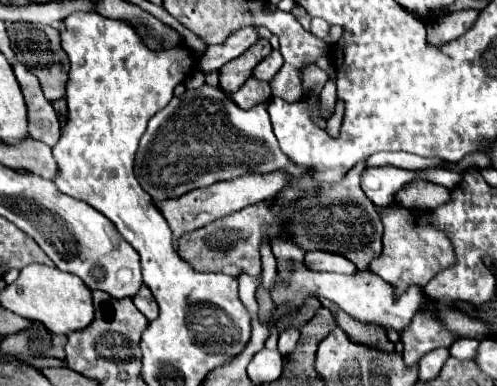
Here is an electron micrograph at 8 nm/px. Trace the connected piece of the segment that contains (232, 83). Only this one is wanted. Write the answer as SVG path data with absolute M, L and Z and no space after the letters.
M259 40L243 56L227 62L219 70L219 88L223 88L225 94L233 94L235 90L239 90L239 86L243 86L243 82L253 78L253 68L269 54L271 54L271 44L267 40Z

